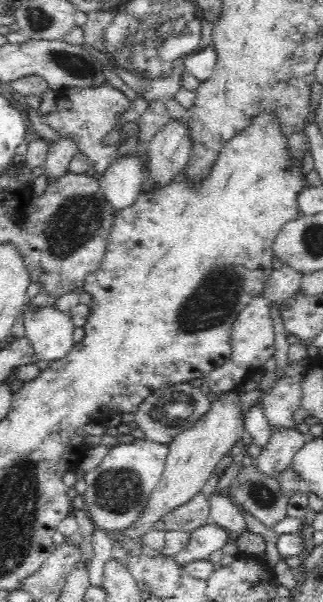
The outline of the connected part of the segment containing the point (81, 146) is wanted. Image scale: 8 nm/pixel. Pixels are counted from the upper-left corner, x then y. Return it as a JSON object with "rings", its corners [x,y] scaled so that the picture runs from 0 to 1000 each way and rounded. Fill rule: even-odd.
{"rings":[[[337,136],[288,145],[211,145],[180,151],[176,179],[133,196],[136,204],[189,223],[217,228],[238,239],[241,252],[263,257],[297,287],[319,289],[344,271],[372,261],[362,243],[319,241],[322,228],[372,204],[375,191],[406,178],[406,168],[381,151],[353,146]]]}

